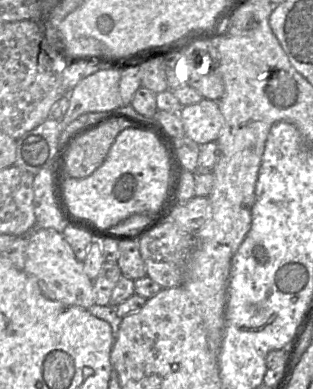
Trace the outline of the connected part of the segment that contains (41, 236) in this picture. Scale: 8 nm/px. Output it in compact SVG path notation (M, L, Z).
M34 227L29 232L23 270L36 278L43 295L48 299L86 309L95 304L93 280L84 272L83 262L76 258L63 234L55 229Z

